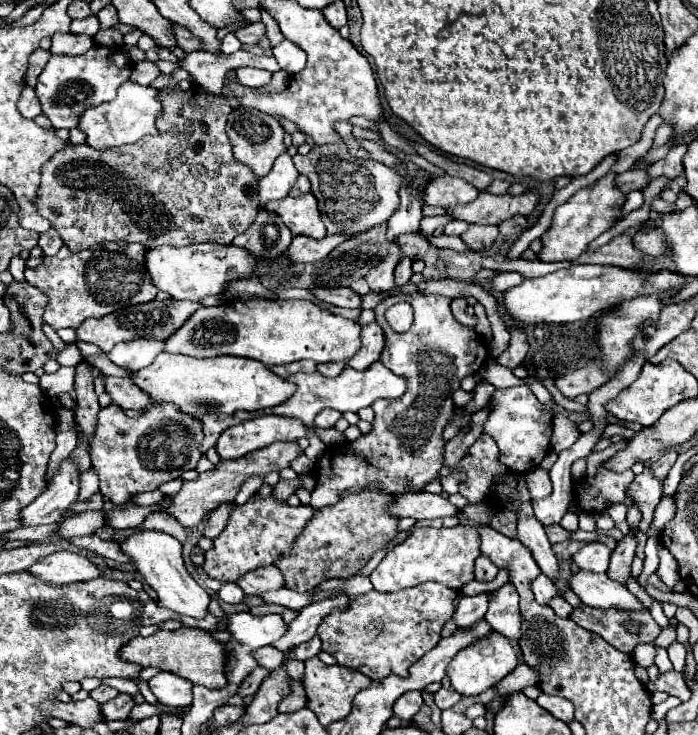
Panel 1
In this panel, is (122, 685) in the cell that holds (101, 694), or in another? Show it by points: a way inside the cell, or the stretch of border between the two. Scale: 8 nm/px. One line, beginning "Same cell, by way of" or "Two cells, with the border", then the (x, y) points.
Two cells, with the border (103, 684), (105, 686), (111, 686), (111, 688), (115, 688), (115, 690), (118, 690), (119, 693)

